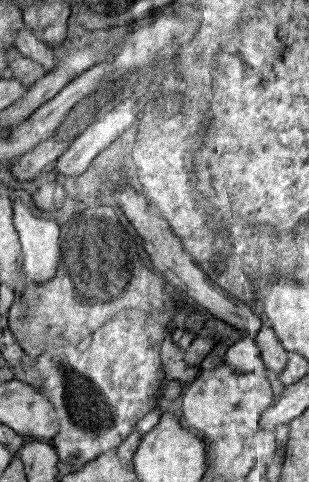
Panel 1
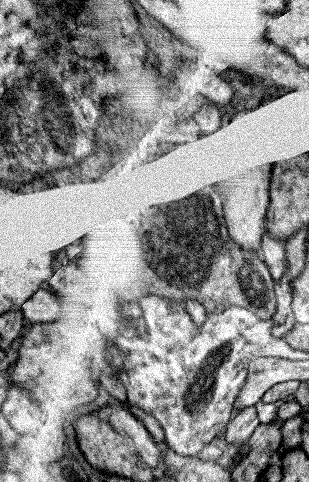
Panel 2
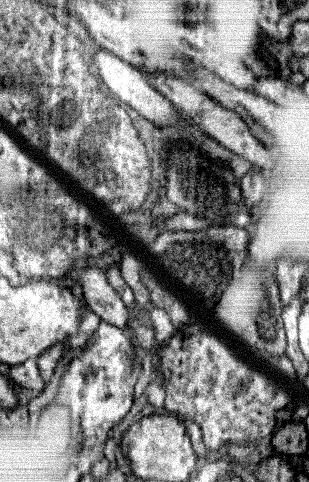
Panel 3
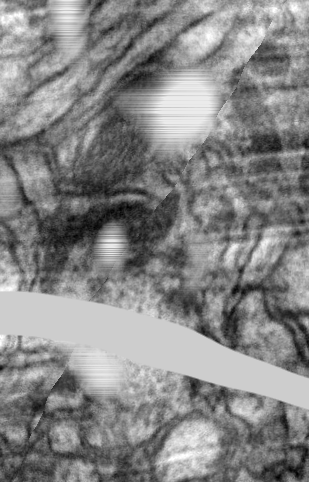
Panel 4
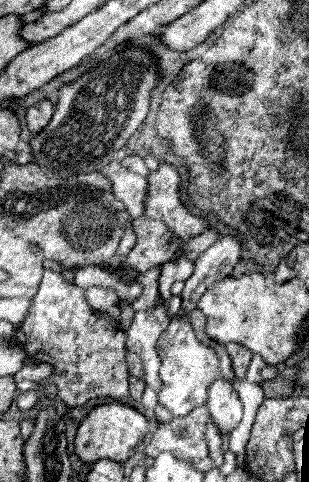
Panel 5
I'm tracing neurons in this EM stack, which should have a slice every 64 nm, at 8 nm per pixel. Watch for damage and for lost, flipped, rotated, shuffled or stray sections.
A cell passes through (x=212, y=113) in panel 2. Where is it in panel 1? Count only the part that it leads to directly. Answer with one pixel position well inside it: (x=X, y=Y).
(x=51, y=197)

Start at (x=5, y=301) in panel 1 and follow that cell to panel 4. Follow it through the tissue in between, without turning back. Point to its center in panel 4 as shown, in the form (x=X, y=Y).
(x=25, y=226)

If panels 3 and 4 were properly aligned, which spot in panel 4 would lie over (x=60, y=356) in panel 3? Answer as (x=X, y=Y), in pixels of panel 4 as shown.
(x=302, y=324)

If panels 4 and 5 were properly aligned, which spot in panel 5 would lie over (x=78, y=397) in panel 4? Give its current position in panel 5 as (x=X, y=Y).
(x=12, y=361)

